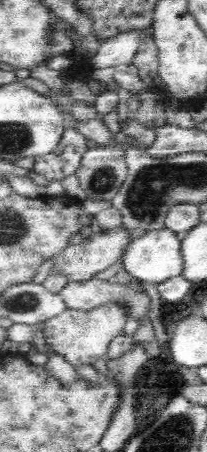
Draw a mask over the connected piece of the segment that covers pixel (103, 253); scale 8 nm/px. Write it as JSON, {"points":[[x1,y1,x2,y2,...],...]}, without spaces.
{"points":[[122,227,86,238,80,245,69,245,56,257,53,273,64,273,68,282,95,278,112,267,132,242,129,230]]}

